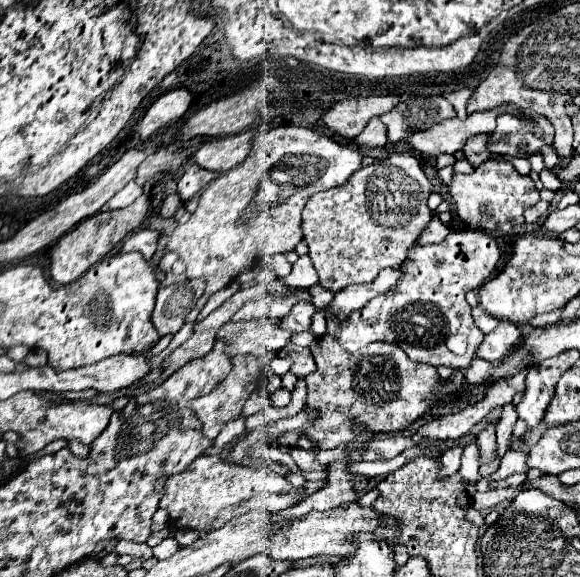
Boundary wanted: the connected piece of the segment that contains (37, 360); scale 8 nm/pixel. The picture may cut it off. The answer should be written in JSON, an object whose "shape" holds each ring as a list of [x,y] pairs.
{"shape":[[[40,349],[32,350],[24,359],[29,367],[40,367],[47,364],[47,354]]]}

